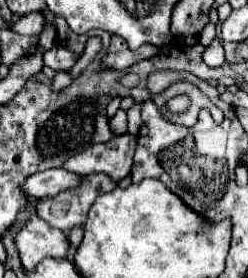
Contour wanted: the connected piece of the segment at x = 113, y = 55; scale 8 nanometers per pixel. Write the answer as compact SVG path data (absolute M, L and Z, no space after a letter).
M113 35L107 53L101 57L101 67L103 69L117 69L117 71L125 71L131 65L135 65L141 59L149 59L157 53L157 47L153 45L143 45L139 47L139 51L129 51L127 45L123 43L121 37Z

